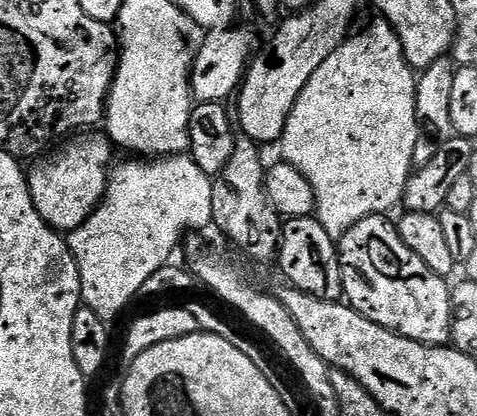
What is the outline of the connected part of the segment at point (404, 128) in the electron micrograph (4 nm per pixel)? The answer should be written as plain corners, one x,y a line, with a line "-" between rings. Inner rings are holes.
376,20
368,30
352,33
342,42
337,52
309,76
309,84
297,96
281,139
281,158
309,180
315,193
314,217
331,238
337,240
353,224
374,214
386,215
391,212
387,210
402,203
405,184
415,166
417,140
421,137
415,107
416,81
416,71
405,60
397,32
388,22

